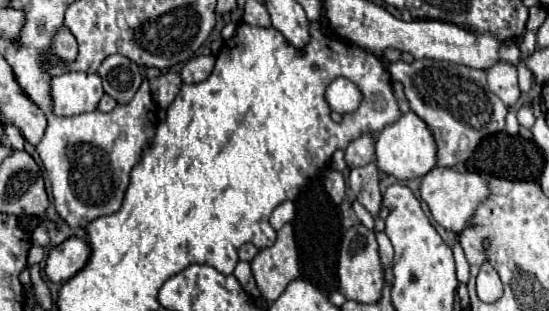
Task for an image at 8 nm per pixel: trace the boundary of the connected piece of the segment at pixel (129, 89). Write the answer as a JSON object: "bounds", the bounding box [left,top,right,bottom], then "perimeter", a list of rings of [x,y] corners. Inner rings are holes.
{"bounds":[98,55,144,105],"perimeter":[[[122,55],[106,57],[98,69],[98,75],[102,77],[104,91],[120,105],[132,101],[132,95],[136,95],[144,79],[140,67]]]}

